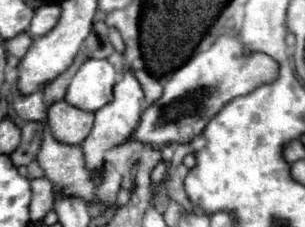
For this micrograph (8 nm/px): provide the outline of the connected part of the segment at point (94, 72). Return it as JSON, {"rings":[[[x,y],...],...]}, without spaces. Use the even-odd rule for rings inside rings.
{"rings":[[[86,59],[74,75],[64,101],[82,111],[96,113],[112,101],[112,87],[116,85],[116,69],[106,59]]]}

